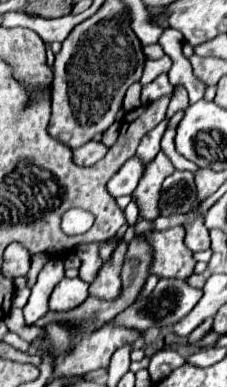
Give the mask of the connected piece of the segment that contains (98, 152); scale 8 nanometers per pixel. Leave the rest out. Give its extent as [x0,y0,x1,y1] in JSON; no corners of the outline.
[74,140,108,164]

